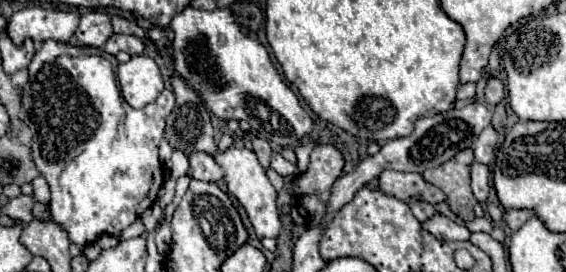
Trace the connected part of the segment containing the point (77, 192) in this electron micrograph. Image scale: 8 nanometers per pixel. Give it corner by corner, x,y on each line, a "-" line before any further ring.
48,40
34,54
28,72
30,78
22,94
22,120
32,130
32,162
52,190
52,200
48,204
52,220
64,226
70,242
78,246
96,242
100,234
120,236
122,230
126,230
156,202
158,190
164,184
158,144
164,136
166,118
175,107
173,91
164,90
155,102
146,105
150,108
150,128
146,126
146,138
128,138
124,104
129,105
122,102
116,86
116,74
104,56

